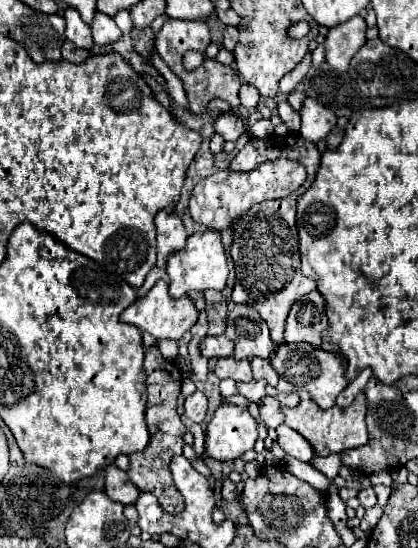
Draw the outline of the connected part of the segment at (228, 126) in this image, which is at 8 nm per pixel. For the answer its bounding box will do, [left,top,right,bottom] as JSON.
[214,114,246,140]

